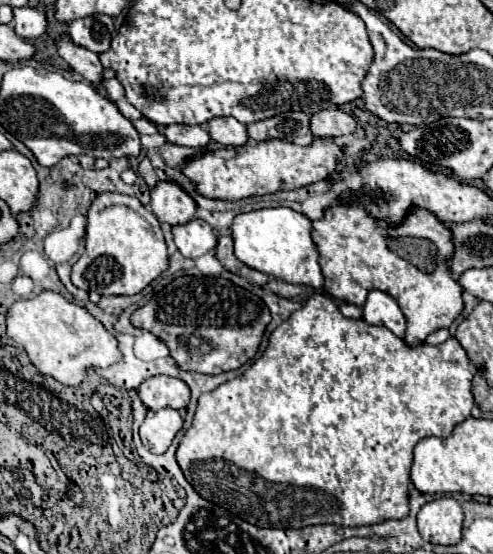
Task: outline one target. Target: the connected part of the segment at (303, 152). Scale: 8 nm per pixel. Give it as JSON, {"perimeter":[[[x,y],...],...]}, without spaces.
{"perimeter":[[[314,137],[308,145],[296,145],[284,139],[268,139],[256,145],[240,147],[220,147],[216,151],[206,151],[190,159],[184,167],[184,173],[196,183],[198,191],[212,199],[238,201],[252,195],[276,193],[280,189],[300,189],[304,185],[326,179],[328,173],[334,173],[338,159],[344,157],[340,145],[328,137]]]}

